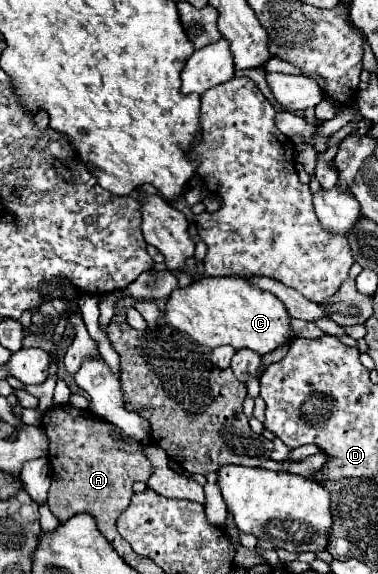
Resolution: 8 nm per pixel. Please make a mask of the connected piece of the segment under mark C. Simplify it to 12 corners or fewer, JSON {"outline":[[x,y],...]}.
{"outline":[[243,278],[171,292],[165,322],[207,348],[261,356],[295,334]]}

